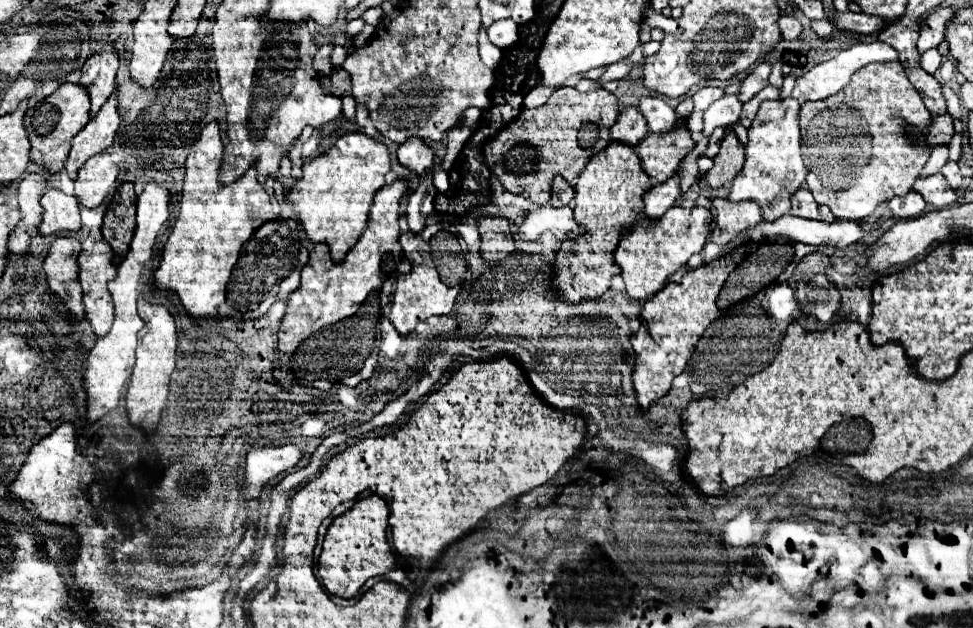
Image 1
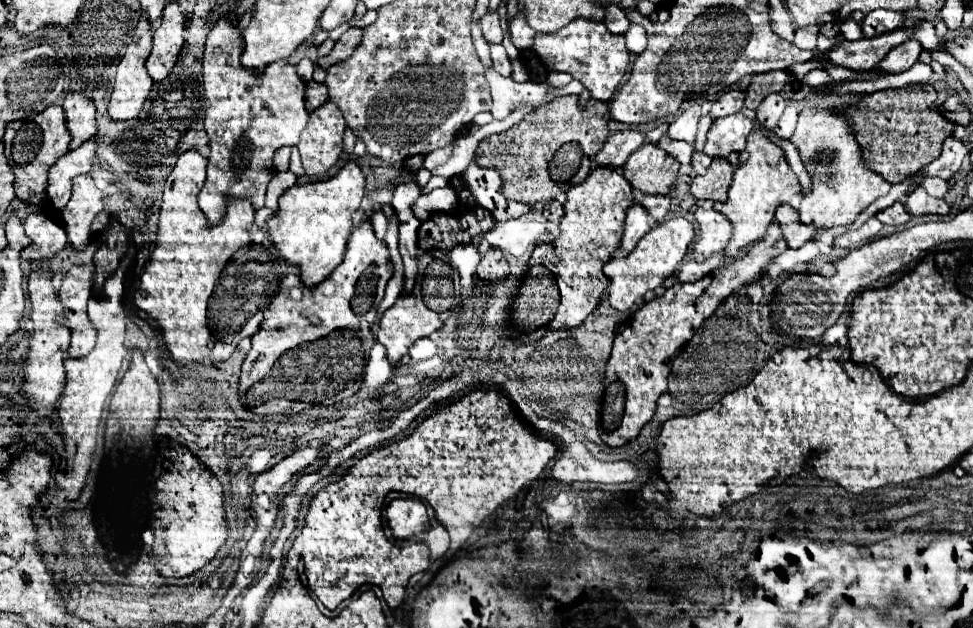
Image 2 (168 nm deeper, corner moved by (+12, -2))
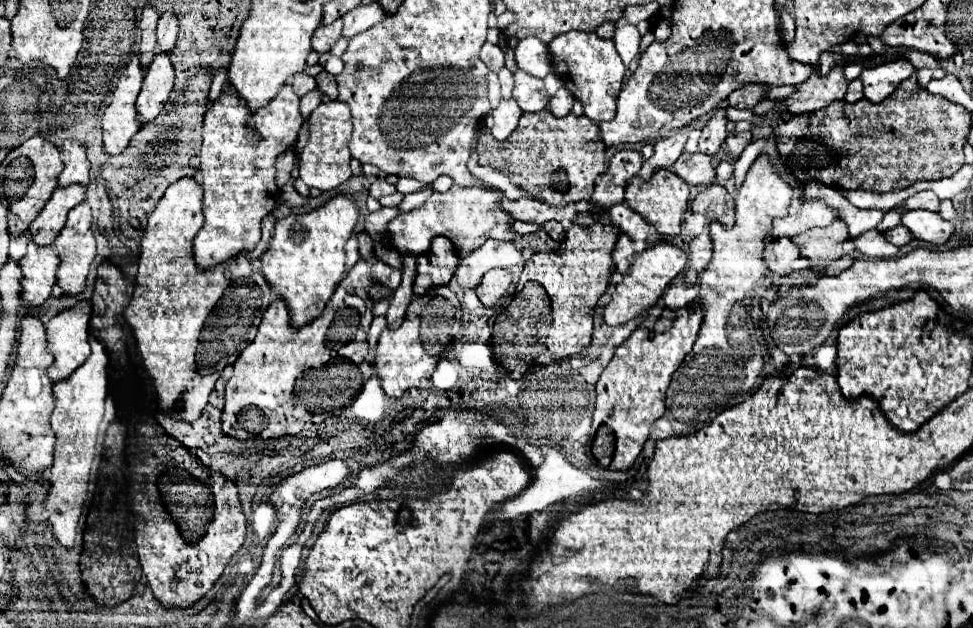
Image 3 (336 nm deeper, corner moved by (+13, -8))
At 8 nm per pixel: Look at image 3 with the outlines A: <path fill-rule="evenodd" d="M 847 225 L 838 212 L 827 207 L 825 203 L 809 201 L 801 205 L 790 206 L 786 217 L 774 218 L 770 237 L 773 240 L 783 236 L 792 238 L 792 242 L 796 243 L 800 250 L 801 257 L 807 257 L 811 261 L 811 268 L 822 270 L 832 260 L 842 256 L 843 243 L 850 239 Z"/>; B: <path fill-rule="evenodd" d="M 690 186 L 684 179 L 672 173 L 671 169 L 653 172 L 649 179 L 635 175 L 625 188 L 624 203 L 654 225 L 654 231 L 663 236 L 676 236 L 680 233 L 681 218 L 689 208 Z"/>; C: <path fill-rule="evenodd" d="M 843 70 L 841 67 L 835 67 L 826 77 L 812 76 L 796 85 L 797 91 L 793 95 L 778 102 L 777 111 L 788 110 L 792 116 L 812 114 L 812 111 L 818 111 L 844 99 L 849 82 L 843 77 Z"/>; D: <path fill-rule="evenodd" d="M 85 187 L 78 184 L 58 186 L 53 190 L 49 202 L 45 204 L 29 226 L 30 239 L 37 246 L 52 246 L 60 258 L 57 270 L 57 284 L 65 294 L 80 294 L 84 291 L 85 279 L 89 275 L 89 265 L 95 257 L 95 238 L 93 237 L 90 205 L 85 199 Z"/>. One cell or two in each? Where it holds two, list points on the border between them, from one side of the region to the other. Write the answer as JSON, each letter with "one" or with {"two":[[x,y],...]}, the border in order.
{"A":{"two":[[839,218],[834,218],[824,226],[809,227],[791,237]]},"B":"one","C":"one","D":{"two":[[83,200],[67,214],[66,221],[52,241],[52,245]]}}

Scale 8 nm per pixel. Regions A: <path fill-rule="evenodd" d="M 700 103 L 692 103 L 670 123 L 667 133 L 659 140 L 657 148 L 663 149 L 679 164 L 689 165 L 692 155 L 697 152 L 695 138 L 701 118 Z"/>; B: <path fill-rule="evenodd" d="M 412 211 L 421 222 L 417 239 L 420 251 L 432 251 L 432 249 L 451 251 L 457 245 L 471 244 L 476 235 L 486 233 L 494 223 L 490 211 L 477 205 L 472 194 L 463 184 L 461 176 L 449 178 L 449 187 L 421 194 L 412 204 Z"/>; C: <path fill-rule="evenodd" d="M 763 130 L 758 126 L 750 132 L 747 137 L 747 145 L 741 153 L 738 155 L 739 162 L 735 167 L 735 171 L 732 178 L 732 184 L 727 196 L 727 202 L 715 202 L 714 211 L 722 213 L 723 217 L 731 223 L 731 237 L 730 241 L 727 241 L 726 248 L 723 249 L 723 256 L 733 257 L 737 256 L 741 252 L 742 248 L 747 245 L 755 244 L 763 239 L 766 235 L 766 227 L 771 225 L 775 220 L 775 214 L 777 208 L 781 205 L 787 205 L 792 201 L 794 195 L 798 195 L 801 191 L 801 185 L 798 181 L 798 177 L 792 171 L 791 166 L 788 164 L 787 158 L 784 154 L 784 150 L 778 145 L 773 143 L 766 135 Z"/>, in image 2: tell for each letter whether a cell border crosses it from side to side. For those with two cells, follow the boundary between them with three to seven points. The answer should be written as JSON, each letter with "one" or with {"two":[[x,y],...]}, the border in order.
{"A":{"two":[[665,133],[671,139],[681,139],[694,144]]},"B":{"two":[[449,186],[456,190],[460,209],[455,214],[435,212],[428,220],[421,222]]},"C":"one"}

